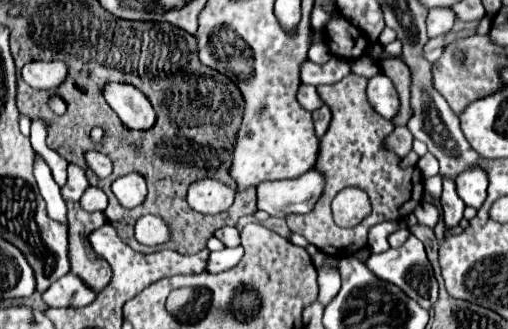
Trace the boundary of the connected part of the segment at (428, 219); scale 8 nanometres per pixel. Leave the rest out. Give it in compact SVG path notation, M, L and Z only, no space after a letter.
M425 201L421 202L413 211L413 213L418 218L419 224L431 228L434 228L436 226L437 219L438 222L441 219L441 214L439 213L439 210L432 204Z

